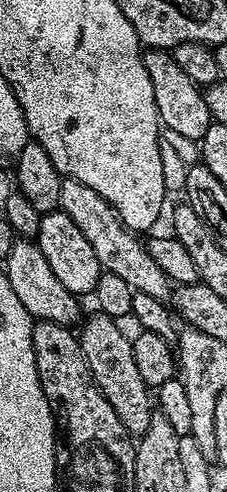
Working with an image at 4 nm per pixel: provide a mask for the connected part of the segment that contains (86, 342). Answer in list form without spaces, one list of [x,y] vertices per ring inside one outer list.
[[[97,310],[94,313],[94,316],[86,315],[79,328],[81,349],[87,358],[87,366],[91,370],[93,380],[99,386],[103,398],[107,398],[107,402],[111,402],[111,410],[115,410],[119,422],[123,422],[123,426],[129,431],[130,436],[140,438],[147,430],[147,426],[151,426],[151,418],[155,414],[151,390],[139,375],[130,333],[125,333],[117,325],[120,323],[106,312]]]

